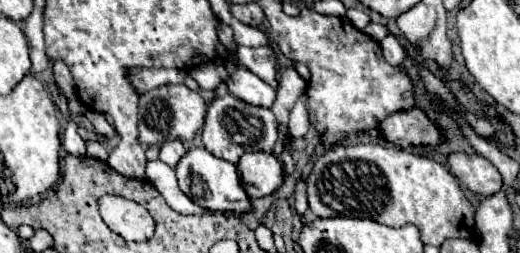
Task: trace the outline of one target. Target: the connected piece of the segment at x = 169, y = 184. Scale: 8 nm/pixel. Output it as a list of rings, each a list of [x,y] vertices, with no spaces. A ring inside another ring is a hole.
[[[161,160],[147,162],[147,180],[151,180],[151,184],[159,190],[159,194],[173,210],[181,214],[215,214],[209,208],[199,208],[193,200],[187,200],[187,196],[183,196],[181,188],[177,186],[175,170]]]

